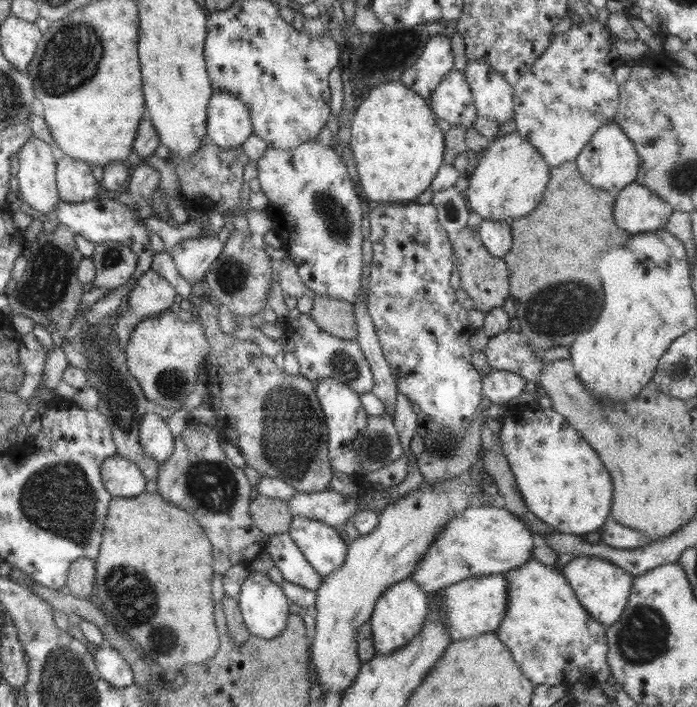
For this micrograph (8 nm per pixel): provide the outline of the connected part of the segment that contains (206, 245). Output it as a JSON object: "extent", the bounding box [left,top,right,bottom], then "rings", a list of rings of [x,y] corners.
{"extent":[171,235,224,283],"rings":[[[211,235],[176,243],[171,255],[178,272],[190,283],[209,277],[213,262],[224,248],[224,237]]]}

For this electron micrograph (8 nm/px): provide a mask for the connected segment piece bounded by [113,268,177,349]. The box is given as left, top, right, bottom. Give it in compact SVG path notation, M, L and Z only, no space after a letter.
M148 269L128 295L128 308L115 317L113 335L124 349L131 332L142 320L170 311L176 298L174 287L154 269Z

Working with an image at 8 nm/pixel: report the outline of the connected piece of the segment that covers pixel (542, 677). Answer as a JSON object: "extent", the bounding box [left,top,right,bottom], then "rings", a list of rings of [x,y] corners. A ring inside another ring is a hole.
{"extent":[497,558,612,686],"rings":[[[535,558],[526,561],[522,566],[512,569],[510,571],[506,571],[503,573],[504,578],[507,580],[508,584],[508,594],[507,594],[507,612],[505,617],[501,620],[499,627],[497,628],[498,638],[500,641],[506,645],[508,649],[510,649],[510,653],[514,656],[514,663],[518,665],[520,671],[528,677],[528,679],[539,685],[541,683],[545,685],[560,685],[564,683],[564,686],[572,686],[573,683],[591,683],[592,685],[599,686],[602,683],[605,683],[606,680],[610,676],[612,676],[612,670],[607,661],[608,655],[608,639],[606,636],[607,626],[599,623],[597,620],[594,620],[591,617],[590,612],[588,612],[578,600],[578,597],[575,595],[575,589],[573,589],[566,580],[563,573],[556,568],[548,567],[540,562],[538,562]]]}

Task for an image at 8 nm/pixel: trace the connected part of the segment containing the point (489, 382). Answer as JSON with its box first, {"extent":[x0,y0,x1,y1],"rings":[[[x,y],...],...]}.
{"extent":[481,369,525,412],"rings":[[[492,369],[484,375],[481,387],[483,396],[488,396],[496,412],[504,402],[514,404],[516,398],[524,392],[525,383],[525,380],[515,372]]]}

